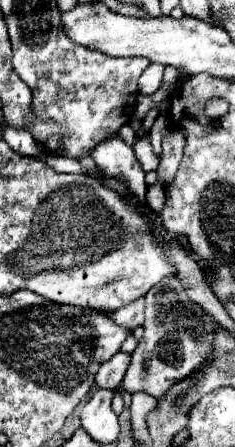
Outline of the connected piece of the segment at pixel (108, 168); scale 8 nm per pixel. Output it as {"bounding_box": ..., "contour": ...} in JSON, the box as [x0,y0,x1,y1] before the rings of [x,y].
{"bounding_box":[91,136,147,200],"contour":[[[113,136],[111,140],[103,140],[91,150],[91,156],[101,174],[121,180],[139,200],[145,200],[147,184],[143,180],[145,172],[141,170],[133,148],[121,136]]]}

